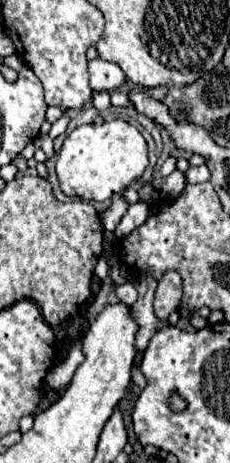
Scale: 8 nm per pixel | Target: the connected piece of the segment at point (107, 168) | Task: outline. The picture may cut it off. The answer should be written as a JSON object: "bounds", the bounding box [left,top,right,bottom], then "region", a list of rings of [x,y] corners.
{"bounds":[57,119,147,201],"region":[[[115,119],[107,121],[103,125],[81,125],[75,131],[71,131],[57,155],[57,179],[59,187],[69,197],[81,197],[87,201],[107,201],[113,193],[121,193],[131,181],[139,179],[147,167],[147,143],[143,135],[137,131],[137,127]]]}

